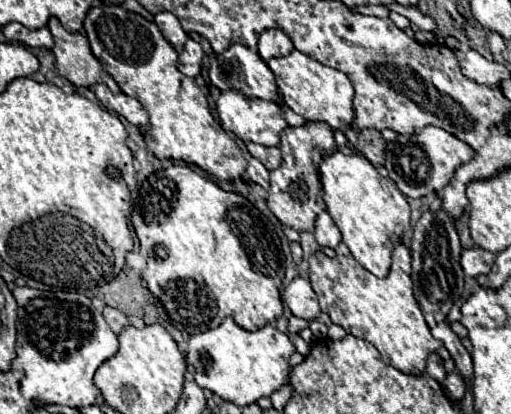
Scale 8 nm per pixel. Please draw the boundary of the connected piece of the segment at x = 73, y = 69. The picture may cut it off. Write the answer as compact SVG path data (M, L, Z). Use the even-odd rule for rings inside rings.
M56 17L48 21L48 29L54 37L56 69L62 77L66 77L76 87L90 87L96 83L104 83L112 93L118 93L120 87L102 67L102 63L92 55L90 43L80 33L68 33Z

